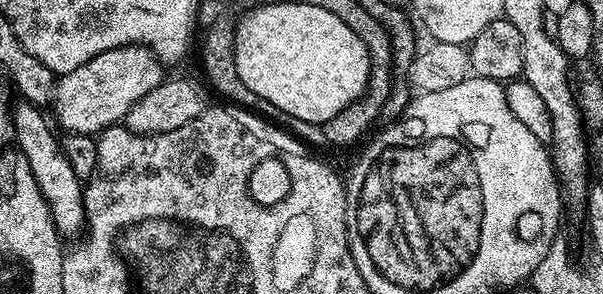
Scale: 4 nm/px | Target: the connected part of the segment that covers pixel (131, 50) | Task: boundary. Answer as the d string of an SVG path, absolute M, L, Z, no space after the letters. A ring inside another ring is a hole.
M128 44L95 54L95 58L75 66L75 70L56 81L51 101L52 115L55 120L57 115L56 123L61 123L65 132L99 134L112 124L122 123L127 110L131 110L147 90L155 90L155 86L161 84L161 68L162 61L143 44Z

